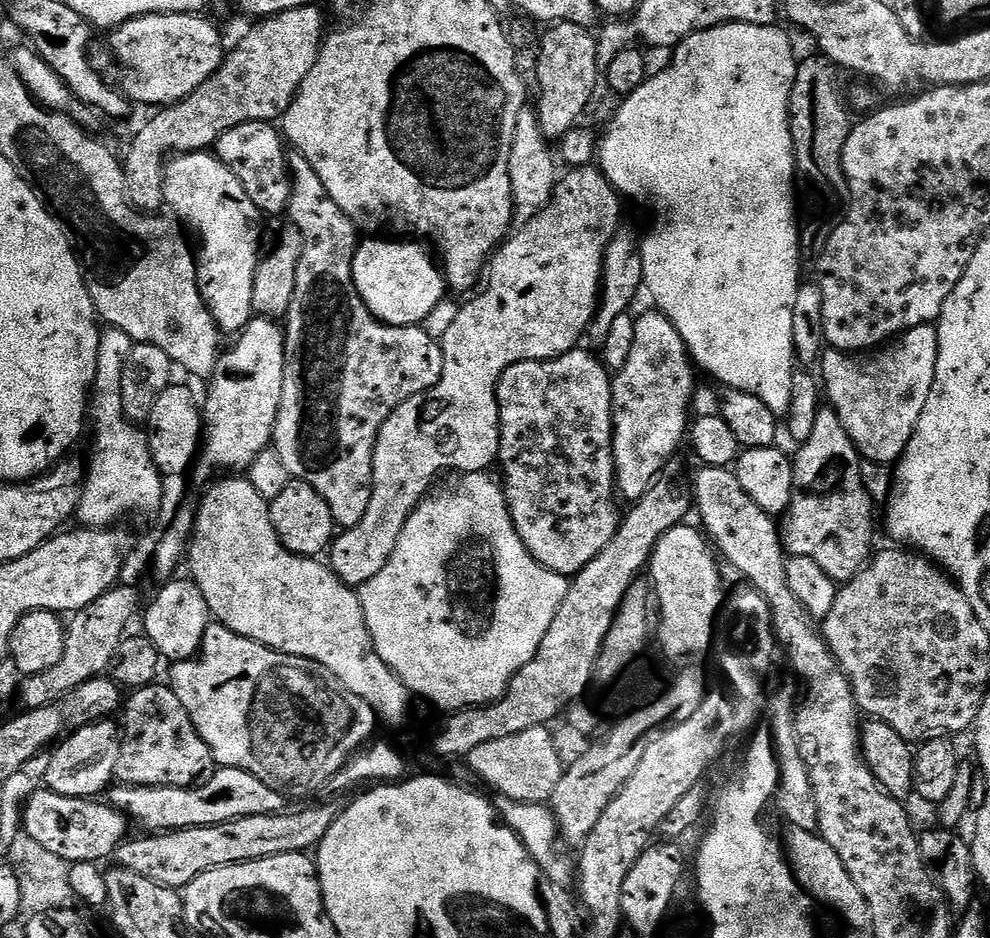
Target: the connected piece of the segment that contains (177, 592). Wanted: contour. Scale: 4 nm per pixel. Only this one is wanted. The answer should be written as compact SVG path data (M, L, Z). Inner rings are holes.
M172 578L156 592L156 597L143 609L143 635L160 652L165 661L190 660L200 649L200 642L210 623L210 613L206 606L206 598L202 598L202 590L198 590L196 581L191 578Z

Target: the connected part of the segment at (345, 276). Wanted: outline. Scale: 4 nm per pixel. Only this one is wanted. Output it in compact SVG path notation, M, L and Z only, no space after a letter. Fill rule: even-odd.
M299 154L293 155L290 160L290 175L292 177L292 197L288 200L287 219L292 219L294 227L300 231L298 243L300 246L300 257L298 258L298 278L294 278L296 296L290 302L286 327L284 328L284 377L282 378L282 400L278 406L276 425L272 431L272 444L278 458L286 465L289 477L293 480L305 480L330 506L330 514L336 519L341 529L354 526L362 514L366 514L366 506L370 506L370 494L372 493L372 459L374 458L374 446L386 418L401 404L419 392L430 390L442 378L442 350L440 349L437 337L431 336L420 326L411 328L399 328L393 324L384 324L373 316L372 311L365 306L362 298L356 292L354 278L352 277L352 259L356 253L358 243L357 225L353 224L344 211L326 194L322 186L322 180L318 174L314 174L314 168L306 158Z

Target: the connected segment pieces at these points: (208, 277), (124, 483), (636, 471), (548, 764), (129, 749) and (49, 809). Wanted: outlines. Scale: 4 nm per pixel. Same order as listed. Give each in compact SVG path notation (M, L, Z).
M205 150L203 152L182 152L173 155L171 159L165 163L164 166L164 204L167 207L172 207L171 215L175 217L177 221L189 233L200 232L200 252L198 248L198 259L196 261L196 281L200 287L200 293L204 299L204 304L210 310L210 314L214 318L217 328L220 329L221 333L228 334L238 334L241 329L248 324L249 320L253 319L254 313L252 311L252 294L254 292L254 274L256 273L256 268L259 266L262 259L262 251L260 252L260 236L256 231L260 228L260 220L262 221L262 213L259 208L254 206L254 202L250 198L250 194L246 194L246 190L242 186L242 182L236 177L235 171L229 168L228 165L221 162L219 156L213 154L211 151Z
M107 326L101 329L95 381L89 392L88 420L94 436L75 514L81 527L111 527L114 520L127 513L151 515L162 498L162 476L149 452L147 435L130 421L122 406L121 370L133 343L124 331Z
M659 310L644 312L635 317L634 342L626 364L612 376L612 457L616 467L615 491L634 502L663 473L669 460L677 455L676 447L684 440L690 427L688 407L692 404L692 391L696 376L692 373L694 361L688 354L683 338Z
M548 726L522 730L522 734L510 734L510 738L498 738L495 742L482 742L482 746L470 750L466 764L482 783L493 788L496 796L531 804L551 801L554 788L566 769L555 750L553 729Z
M157 682L135 689L129 696L132 697L129 700L127 697L122 708L124 720L116 767L116 780L121 785L190 788L217 767L210 746L206 746L198 730L194 730L190 714L186 714L182 702L178 702L178 694L174 694L171 687Z
M47 786L40 789L39 792L36 792L31 796L23 808L23 835L29 840L38 842L40 846L50 854L57 855L58 858L67 860L69 865L74 865L76 863L97 863L103 862L102 860L106 859L108 856L111 857L115 853L116 849L124 843L126 837L129 835L128 828L130 829L130 821L123 812L119 812L117 808L112 807L111 803L104 802L104 804L99 804L101 801L96 798L70 798L69 796L63 796L62 794L54 794Z

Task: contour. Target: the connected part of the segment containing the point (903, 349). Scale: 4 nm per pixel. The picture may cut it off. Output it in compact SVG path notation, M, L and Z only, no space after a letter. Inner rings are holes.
M936 324L914 326L871 354L849 354L835 350L825 353L820 360L822 388L827 403L838 414L846 434L850 434L865 461L881 466L895 465L914 434L918 418L926 406L926 398L930 398L930 386L934 386L934 370L938 362Z

